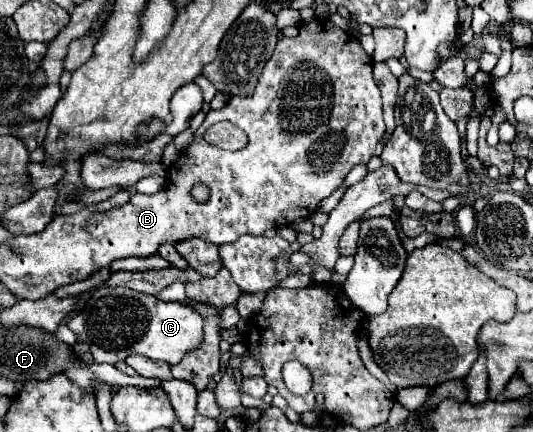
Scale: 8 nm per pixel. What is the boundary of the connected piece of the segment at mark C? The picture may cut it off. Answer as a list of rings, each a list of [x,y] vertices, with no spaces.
[[[100,286],[94,290],[86,306],[70,316],[66,326],[78,336],[78,342],[94,346],[92,358],[96,364],[126,362],[126,358],[134,354],[178,364],[186,352],[202,342],[202,322],[202,316],[190,306],[162,302],[130,288]]]

